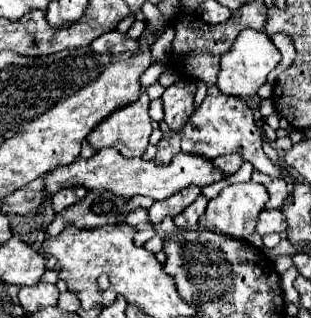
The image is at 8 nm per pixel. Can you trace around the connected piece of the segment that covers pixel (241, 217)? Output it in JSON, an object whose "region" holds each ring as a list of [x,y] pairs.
{"region":[[[247,181],[247,183],[227,185],[215,199],[211,199],[207,203],[207,209],[205,209],[203,217],[199,219],[199,223],[209,227],[209,229],[217,229],[223,235],[229,235],[233,239],[247,239],[255,231],[257,217],[259,217],[261,209],[265,207],[267,199],[269,199],[267,189],[263,185],[259,185],[259,183]]]}

